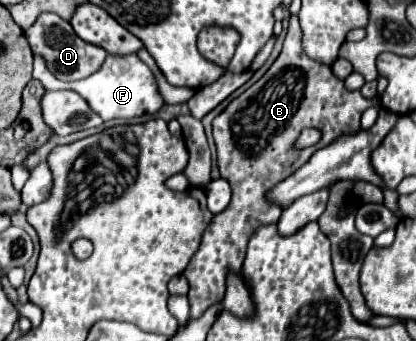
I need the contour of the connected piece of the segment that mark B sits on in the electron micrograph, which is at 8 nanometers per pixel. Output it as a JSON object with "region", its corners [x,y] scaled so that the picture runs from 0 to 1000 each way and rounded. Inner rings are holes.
{"region":[[[714,50],[695,56],[695,91],[680,126],[680,150],[675,161],[661,173],[661,185],[647,196],[647,208],[618,238],[608,243],[589,273],[579,273],[570,290],[560,290],[546,320],[517,343],[512,355],[512,408],[522,425],[522,484],[531,501],[531,519],[550,531],[555,554],[560,554],[560,578],[555,595],[541,619],[512,630],[507,654],[498,660],[488,695],[483,695],[483,718],[474,730],[474,742],[464,748],[464,760],[454,765],[450,789],[445,789],[445,812],[454,818],[454,889],[459,889],[459,930],[478,930],[502,894],[531,883],[541,871],[541,806],[546,789],[570,795],[579,806],[579,777],[584,777],[584,754],[589,754],[589,730],[594,713],[608,689],[608,677],[618,677],[627,660],[651,660],[671,648],[675,613],[666,613],[666,601],[637,601],[637,566],[647,560],[647,548],[666,543],[666,531],[680,531],[685,519],[695,519],[700,507],[709,507],[728,478],[738,478],[748,466],[748,455],[762,437],[776,437],[786,425],[796,425],[805,408],[825,402],[825,396],[853,396],[868,367],[868,331],[892,314],[906,296],[877,290],[868,279],[868,267],[834,267],[825,238],[815,226],[800,220],[796,191],[776,191],[748,167],[733,161],[728,138],[724,138],[724,79]],[[733,372],[762,372],[772,378],[776,402],[762,419],[762,431],[743,431],[743,437],[704,437],[709,408],[719,402],[724,378]]]}

